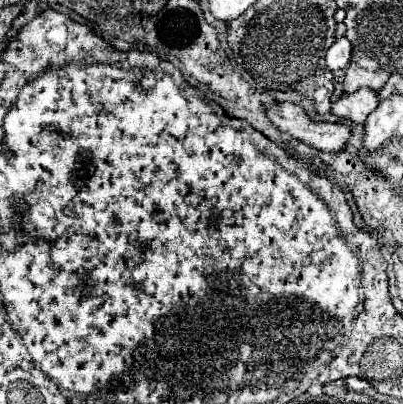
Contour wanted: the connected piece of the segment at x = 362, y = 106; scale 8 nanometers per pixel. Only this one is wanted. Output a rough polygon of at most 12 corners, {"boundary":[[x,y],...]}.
{"boundary":[[373,89],[343,93],[331,113],[351,123],[363,123],[377,109]]}

